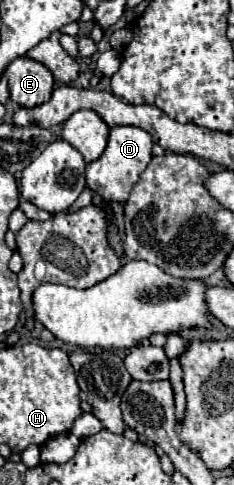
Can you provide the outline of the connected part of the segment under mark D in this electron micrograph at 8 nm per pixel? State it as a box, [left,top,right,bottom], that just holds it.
[85,125,153,203]

